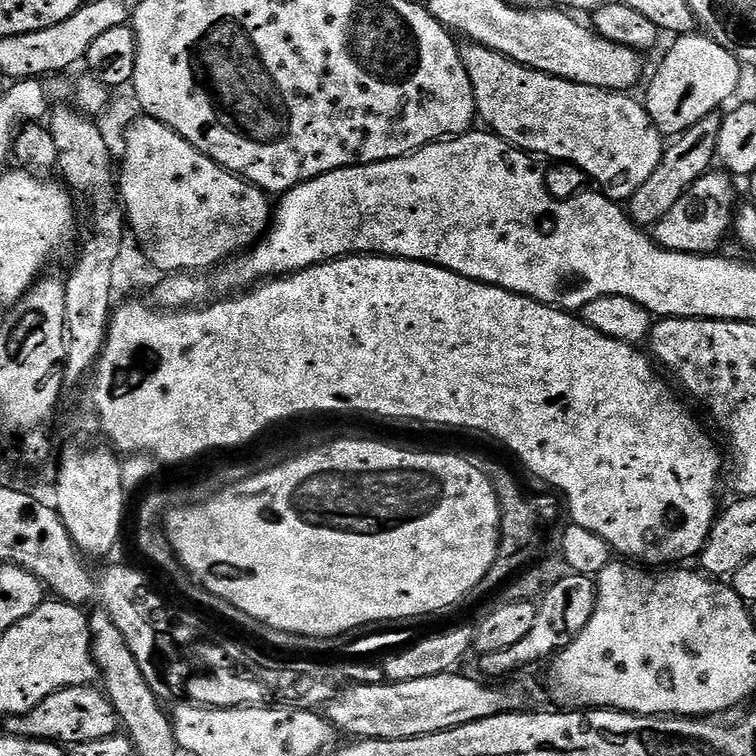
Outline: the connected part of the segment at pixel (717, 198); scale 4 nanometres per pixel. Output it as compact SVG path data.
M710 170L678 202L674 202L670 214L666 214L654 226L654 239L661 248L675 252L703 250L712 254L734 228L734 209L737 207L736 188L733 177L723 170Z

